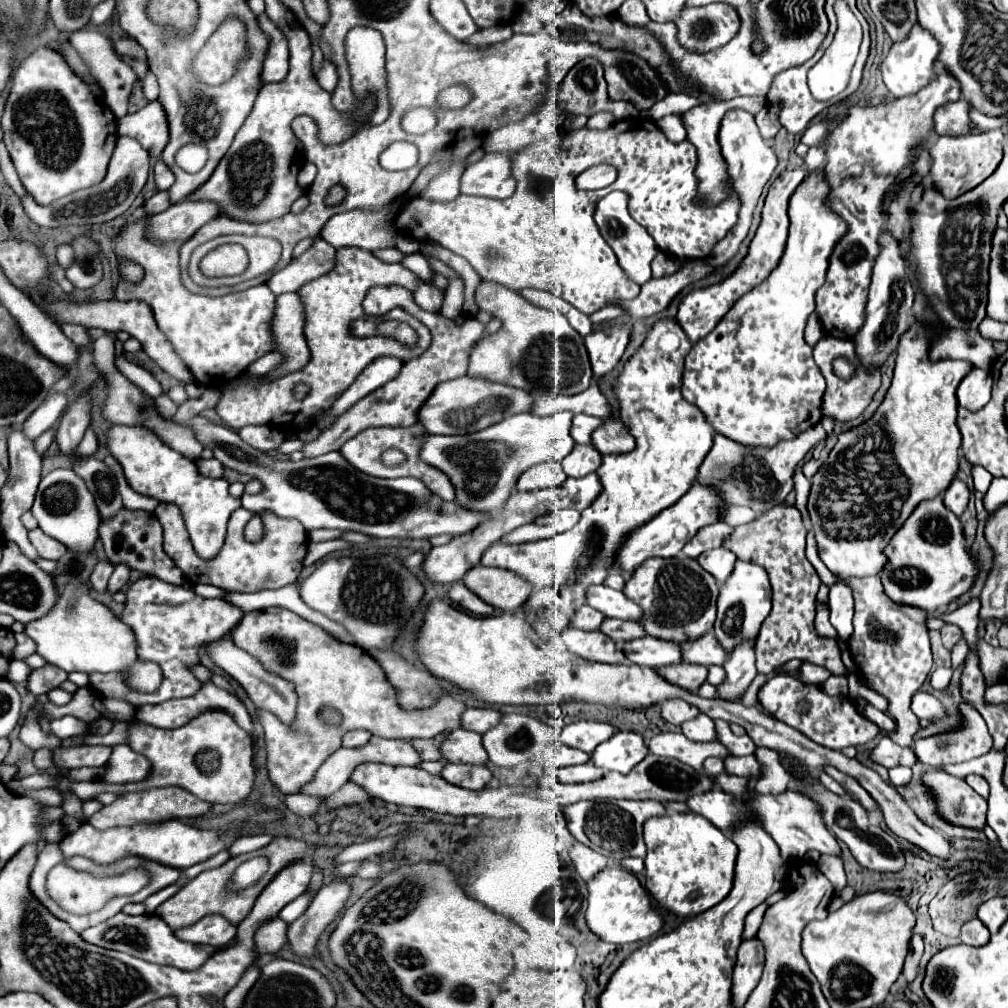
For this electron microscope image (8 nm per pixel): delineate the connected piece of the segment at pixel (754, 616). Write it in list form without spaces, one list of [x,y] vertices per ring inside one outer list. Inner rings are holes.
[[[737,561],[733,575],[725,581],[725,585],[719,589],[719,599],[717,599],[717,619],[715,619],[715,635],[725,649],[727,657],[735,651],[735,647],[743,641],[753,641],[757,637],[757,631],[765,617],[771,611],[771,587],[769,579],[765,575],[765,569]]]

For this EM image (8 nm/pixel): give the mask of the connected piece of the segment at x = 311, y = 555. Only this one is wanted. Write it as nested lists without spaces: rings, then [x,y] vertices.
[[[341,539],[323,541],[318,543],[310,542],[307,548],[307,554],[305,556],[305,565],[313,565],[315,561],[319,561],[321,557],[325,557],[327,553],[333,553],[337,549],[345,549],[345,547],[351,547],[351,543],[347,541],[341,541]]]

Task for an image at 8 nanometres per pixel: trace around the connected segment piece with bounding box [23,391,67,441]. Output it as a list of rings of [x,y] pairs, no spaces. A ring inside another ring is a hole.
[[[53,391],[49,395],[49,399],[45,399],[45,403],[41,407],[37,407],[37,411],[33,411],[29,415],[29,419],[23,423],[25,437],[35,441],[41,433],[45,433],[47,429],[51,429],[55,425],[55,421],[59,419],[59,415],[63,413],[65,407],[67,407],[65,395]]]

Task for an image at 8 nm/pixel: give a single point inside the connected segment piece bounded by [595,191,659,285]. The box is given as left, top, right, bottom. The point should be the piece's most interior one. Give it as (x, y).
(635, 249)

